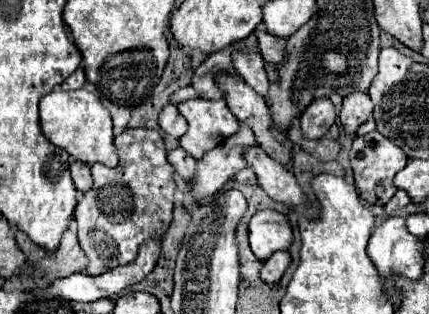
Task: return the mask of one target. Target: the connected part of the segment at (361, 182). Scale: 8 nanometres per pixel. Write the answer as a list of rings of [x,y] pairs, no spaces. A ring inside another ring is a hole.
[[[371,131],[367,135],[355,137],[353,147],[349,151],[349,165],[353,169],[355,187],[359,187],[359,195],[367,203],[383,207],[397,191],[397,187],[393,185],[393,177],[407,165],[407,155],[399,147],[389,143],[389,139],[385,139],[379,131]]]

